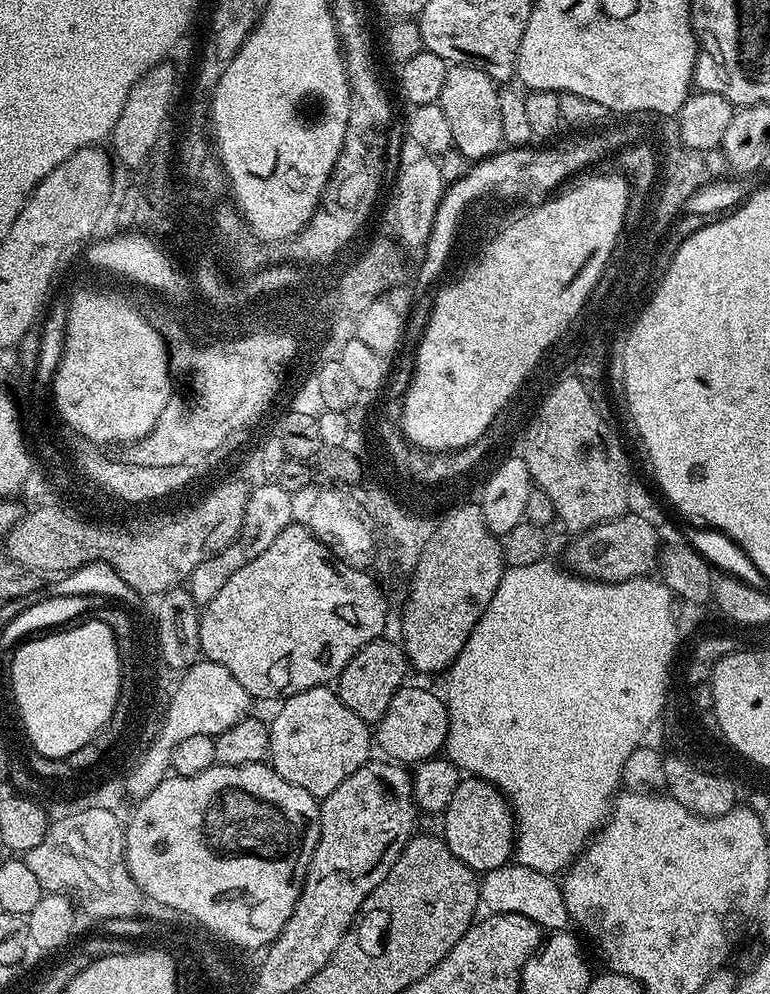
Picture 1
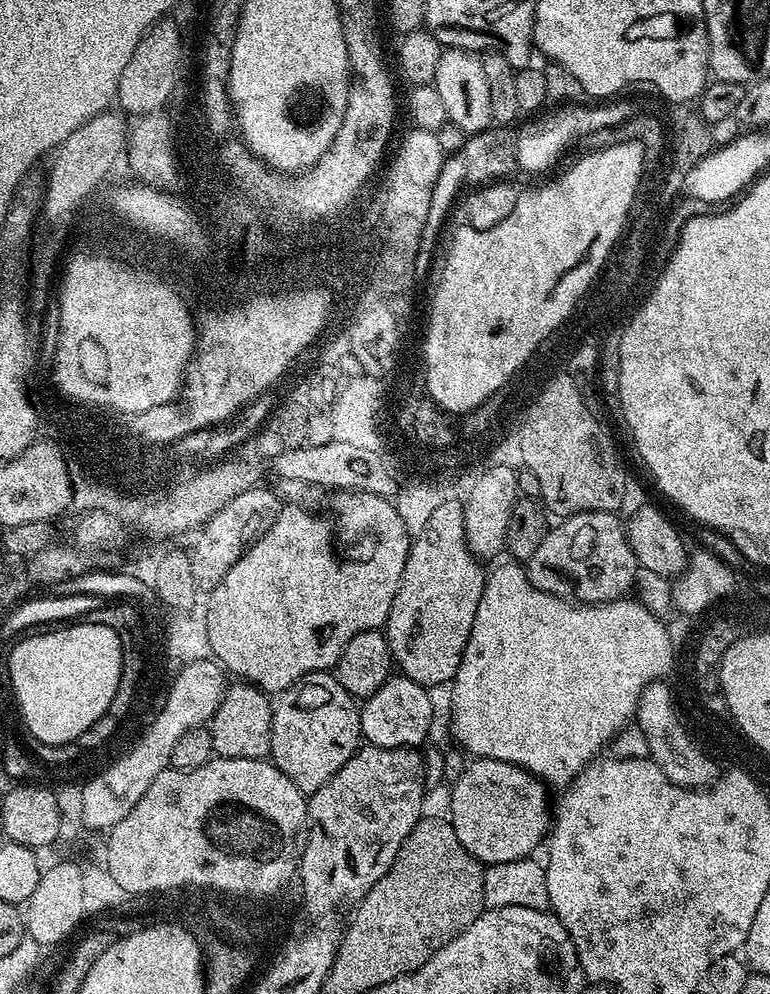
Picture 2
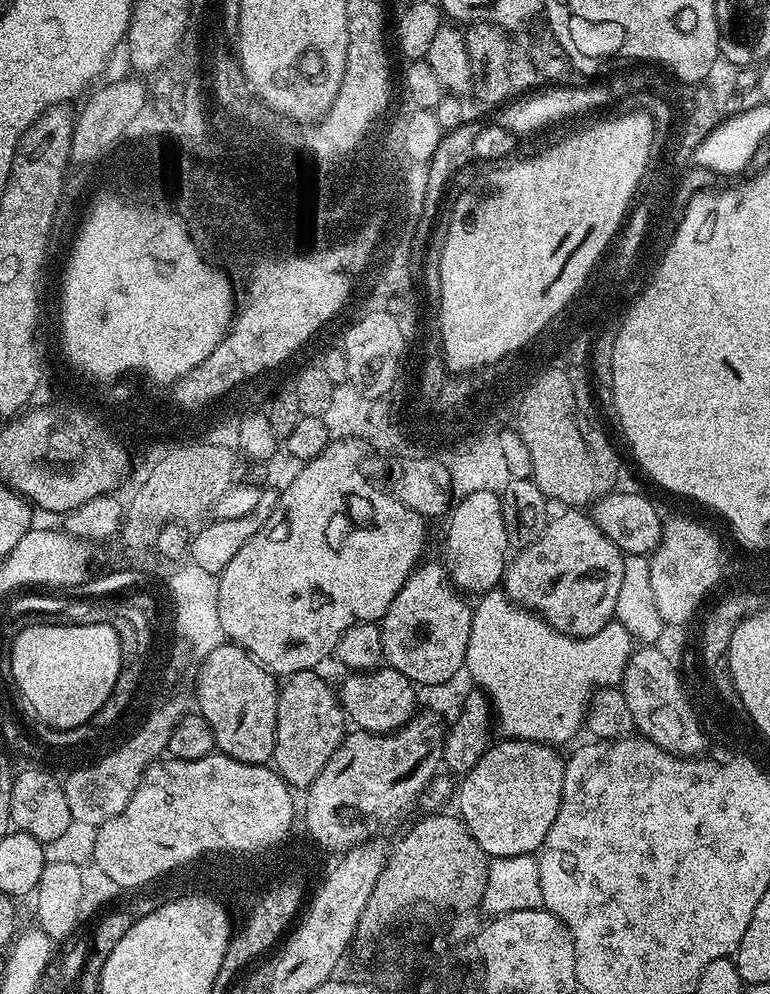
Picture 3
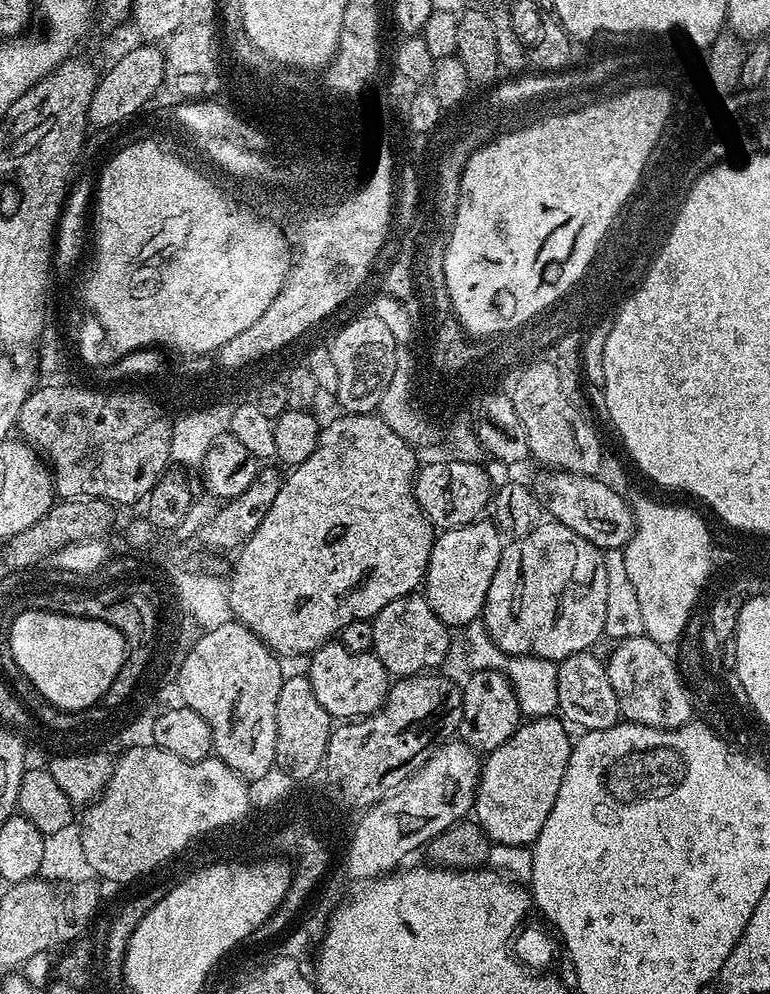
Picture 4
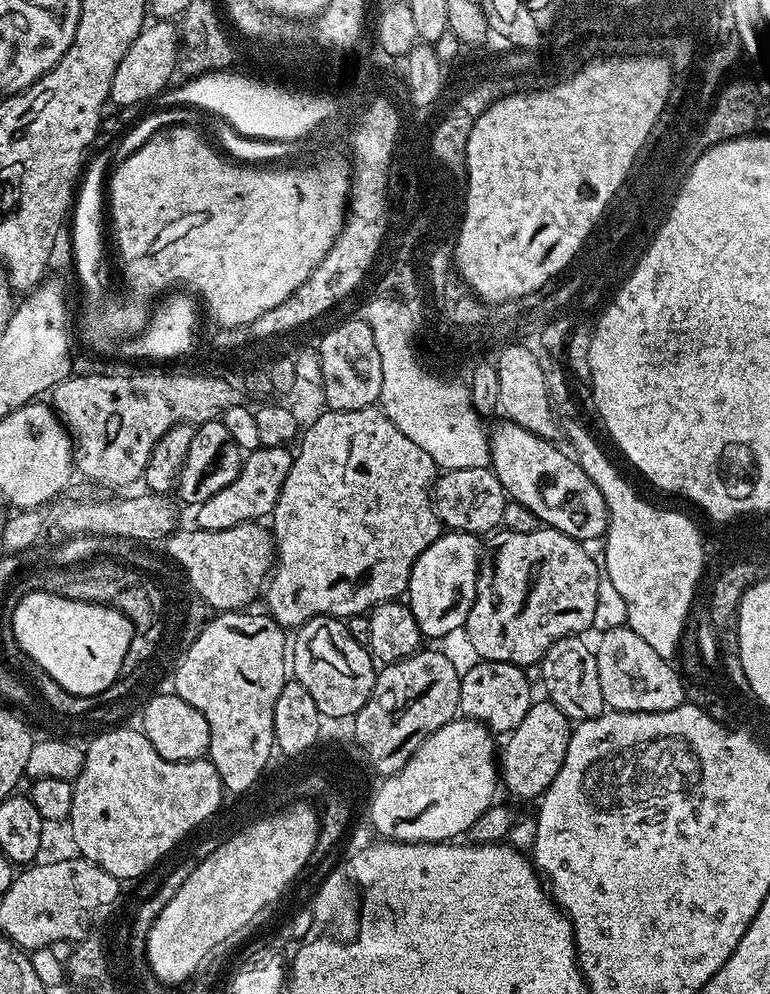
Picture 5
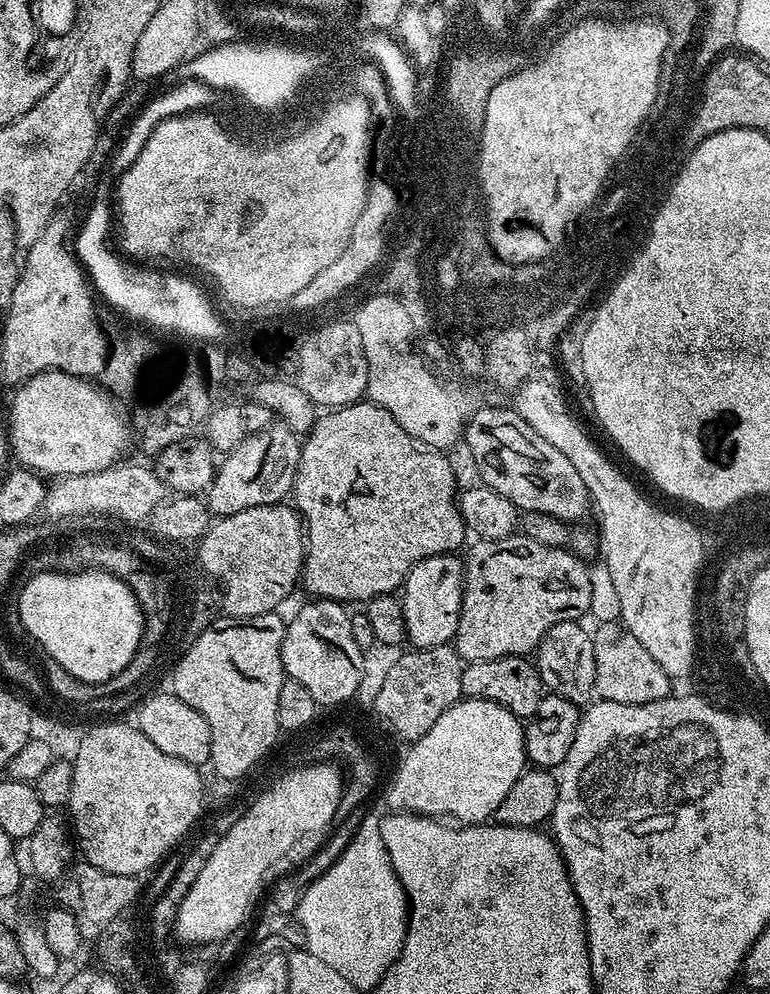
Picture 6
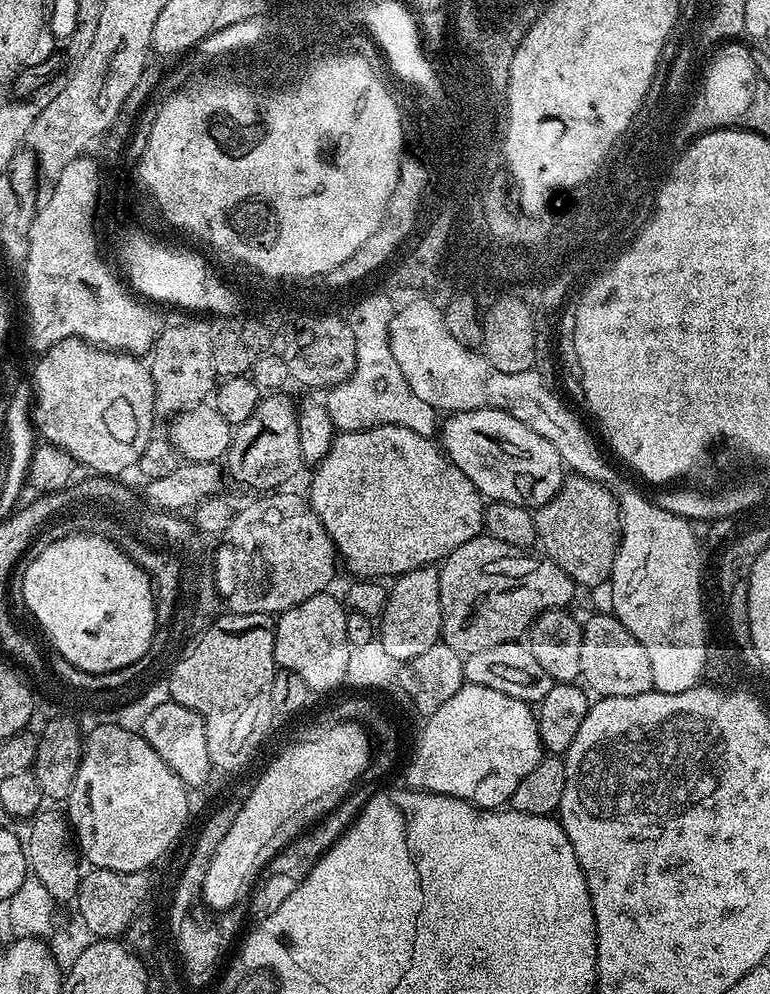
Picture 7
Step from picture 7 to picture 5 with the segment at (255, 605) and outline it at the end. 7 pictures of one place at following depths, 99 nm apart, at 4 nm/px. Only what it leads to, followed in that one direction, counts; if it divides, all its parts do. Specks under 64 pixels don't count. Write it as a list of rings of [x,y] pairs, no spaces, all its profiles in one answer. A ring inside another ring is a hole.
[[[263,523],[239,524],[230,526],[230,530],[202,530],[193,527],[192,532],[176,530],[167,537],[171,552],[175,553],[178,564],[187,573],[191,573],[192,583],[200,589],[208,600],[211,600],[220,609],[221,613],[232,612],[232,606],[237,605],[241,610],[247,609],[248,604],[255,596],[261,595],[266,581],[276,562],[276,542],[272,533]]]

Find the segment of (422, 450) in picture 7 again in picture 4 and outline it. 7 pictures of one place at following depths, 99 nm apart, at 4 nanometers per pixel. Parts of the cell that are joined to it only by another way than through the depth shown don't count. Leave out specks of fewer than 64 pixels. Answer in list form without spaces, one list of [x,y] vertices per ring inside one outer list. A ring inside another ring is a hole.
[[[343,414],[337,420],[321,427],[318,446],[314,446],[314,454],[306,458],[306,462],[295,465],[289,476],[283,477],[278,498],[274,498],[270,510],[266,510],[266,518],[258,522],[258,530],[249,538],[244,547],[239,549],[231,569],[229,582],[229,598],[232,607],[231,615],[239,623],[248,627],[277,656],[304,656],[329,643],[342,629],[350,626],[355,620],[371,620],[390,602],[403,596],[413,595],[423,585],[424,575],[428,569],[428,559],[434,539],[432,523],[422,514],[418,502],[412,493],[412,483],[416,481],[418,463],[417,449],[394,432],[379,414]]]

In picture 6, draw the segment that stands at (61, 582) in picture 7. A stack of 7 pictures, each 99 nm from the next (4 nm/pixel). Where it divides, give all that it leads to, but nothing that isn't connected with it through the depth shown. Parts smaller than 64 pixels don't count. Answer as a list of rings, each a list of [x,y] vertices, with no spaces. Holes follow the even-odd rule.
[[[46,571],[27,577],[18,611],[31,639],[84,683],[106,683],[132,663],[144,632],[144,608],[134,588],[108,572]]]

